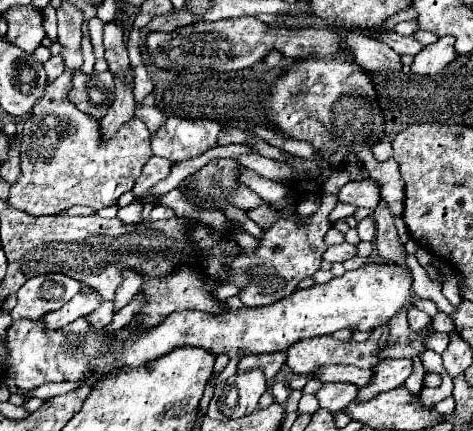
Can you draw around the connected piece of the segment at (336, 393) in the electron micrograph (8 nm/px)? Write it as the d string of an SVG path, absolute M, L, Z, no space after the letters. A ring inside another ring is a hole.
M323 384L315 396L321 408L335 414L343 410L357 396L357 390L359 388L355 388L353 384Z

